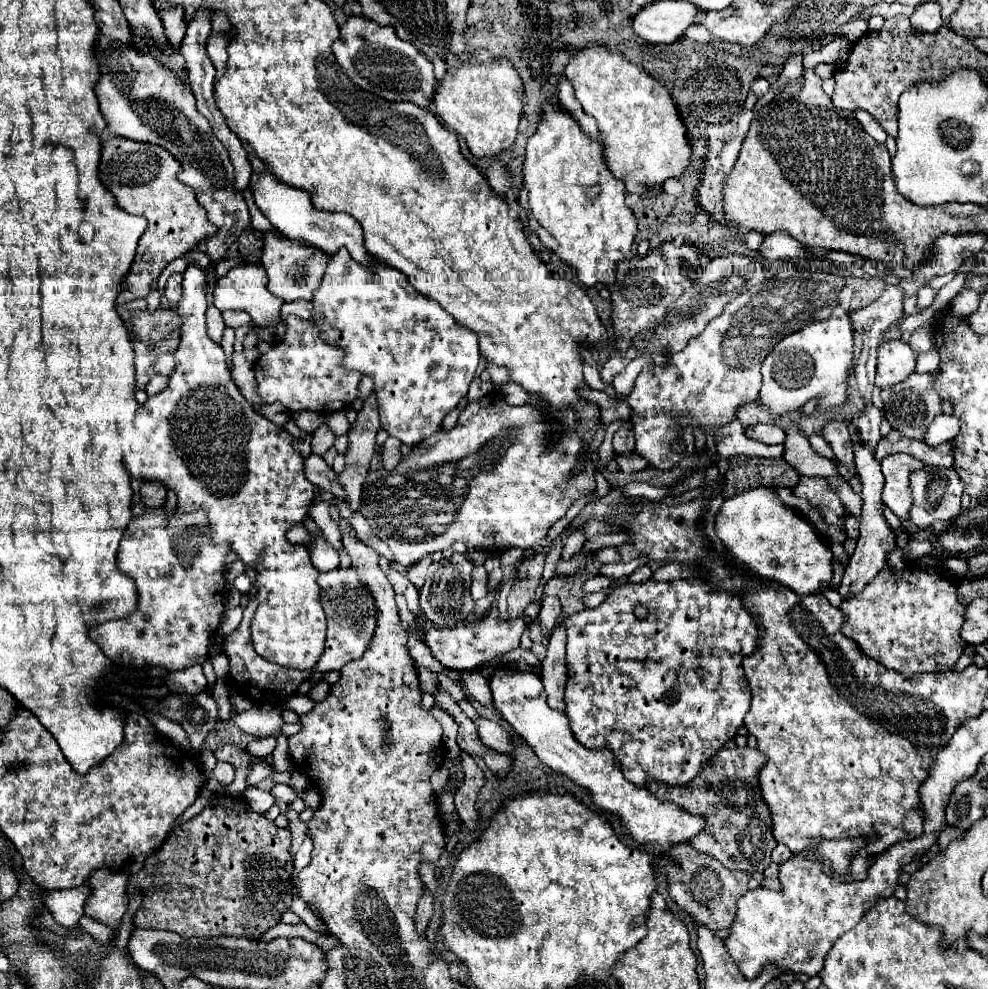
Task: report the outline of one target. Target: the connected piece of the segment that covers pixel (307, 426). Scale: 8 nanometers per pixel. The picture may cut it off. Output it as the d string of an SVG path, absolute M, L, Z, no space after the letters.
M309 410L295 412L295 414L291 414L291 418L293 418L293 422L295 422L303 432L307 432L307 434L313 434L313 432L319 428L319 424L323 422L323 416L321 416L321 414L309 412Z

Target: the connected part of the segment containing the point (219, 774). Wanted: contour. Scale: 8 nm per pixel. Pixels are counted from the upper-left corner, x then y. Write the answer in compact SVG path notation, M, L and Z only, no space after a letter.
M217 762L217 768L213 770L213 776L221 782L221 784L231 784L235 778L235 768L227 762Z

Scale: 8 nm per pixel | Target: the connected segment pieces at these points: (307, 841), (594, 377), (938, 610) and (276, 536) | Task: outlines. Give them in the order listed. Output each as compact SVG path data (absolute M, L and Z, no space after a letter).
M307 834L299 851L294 857L293 863L297 871L303 869L305 866L307 866L307 864L309 864L309 862L311 861L312 849L313 849L313 842L309 834Z
M583 362L583 378L585 378L587 386L591 386L594 390L603 391L614 398L617 395L616 390L612 385L603 384L599 375L600 372L597 368L593 368L593 366L589 366L587 362Z
M907 564L899 578L895 578L889 568L883 568L857 596L851 596L841 604L845 614L841 632L849 636L867 658L873 658L885 668L899 672L903 678L913 678L921 672L953 668L967 646L959 636L961 624L965 622L965 606L957 600L955 590L957 588L941 574L927 574L913 564Z
M189 264L187 270L183 272L183 298L179 302L179 314L183 318L183 326L181 326L181 342L179 342L179 348L175 352L175 362L177 362L177 368L175 372L169 376L169 386L155 394L155 396L149 396L147 402L143 406L139 406L137 410L137 416L135 416L135 428L133 428L133 438L131 438L131 444L125 452L125 466L127 470L131 472L133 478L141 476L143 480L159 480L163 482L167 488L173 488L177 492L177 506L183 510L183 512L191 512L191 510L197 510L197 508L203 508L209 516L209 528L211 528L211 536L215 542L231 542L231 550L239 554L239 560L243 564L253 564L257 568L257 584L259 584L259 590L257 590L257 598L259 598L259 606L255 610L255 616L251 620L251 638L253 638L253 646L255 646L255 652L259 656L263 656L265 660L271 660L275 664L281 664L281 666L287 666L287 668L297 668L297 670L305 670L305 668L313 668L313 664L317 664L321 652L323 652L323 644L325 644L325 630L327 630L327 624L325 624L325 612L321 610L321 602L319 602L319 586L317 586L317 576L319 572L313 568L307 552L305 552L305 546L301 544L289 544L285 540L285 532L295 526L295 524L301 524L303 518L307 516L307 508L311 504L311 500L315 498L315 486L309 484L309 480L305 478L305 472L303 472L303 456L293 448L293 438L291 434L283 428L279 428L277 424L269 422L267 418L263 418L259 412L253 412L253 408L249 408L249 404L245 404L241 392L237 392L237 386L233 384L233 378L231 378L231 372L227 370L227 364L225 364L225 352L219 344L215 344L209 336L207 336L207 328L205 328L205 310L207 310L207 300L205 300L205 282L207 282L207 276L205 272L195 266L195 264Z

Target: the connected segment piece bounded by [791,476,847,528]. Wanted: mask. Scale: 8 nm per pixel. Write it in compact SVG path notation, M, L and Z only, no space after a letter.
M801 476L797 486L791 488L793 496L807 498L807 502L819 510L821 518L829 526L843 528L847 510L841 506L841 500L835 494L835 488L825 478L807 478Z

